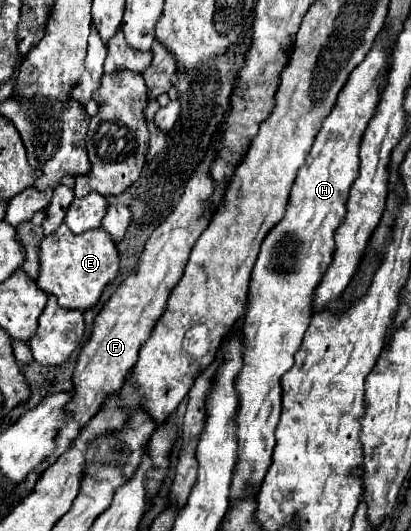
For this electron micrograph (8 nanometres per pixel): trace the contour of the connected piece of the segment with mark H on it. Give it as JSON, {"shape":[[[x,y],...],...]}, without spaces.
{"shape":[[[381,31],[381,35],[377,37],[377,41],[375,41],[373,49],[369,51],[367,59],[365,59],[361,65],[357,65],[357,67],[353,69],[353,73],[349,75],[347,85],[345,85],[343,91],[339,93],[337,105],[333,107],[331,115],[323,121],[323,127],[321,127],[319,135],[315,137],[313,149],[311,149],[311,153],[307,155],[305,165],[303,165],[303,167],[299,169],[299,173],[297,173],[297,179],[295,179],[295,185],[293,185],[293,189],[291,189],[291,197],[289,197],[289,205],[287,205],[285,217],[269,231],[269,235],[265,237],[265,241],[263,241],[263,245],[261,245],[261,253],[259,253],[259,257],[257,257],[257,263],[255,263],[255,269],[253,269],[253,275],[251,275],[253,285],[249,285],[249,301],[247,301],[247,313],[245,313],[245,325],[243,325],[243,343],[245,343],[243,367],[241,367],[241,371],[239,371],[237,377],[235,377],[235,393],[237,393],[237,397],[239,397],[239,411],[237,411],[237,419],[235,419],[235,423],[237,423],[237,431],[235,431],[235,437],[237,437],[237,465],[235,465],[235,473],[233,473],[233,481],[231,481],[231,493],[229,493],[231,505],[233,505],[237,499],[243,499],[243,495],[247,495],[247,493],[251,495],[251,491],[257,493],[259,487],[261,487],[261,483],[263,483],[263,477],[265,477],[265,473],[267,473],[267,469],[269,469],[269,465],[271,465],[271,455],[273,455],[273,447],[275,447],[275,427],[277,427],[279,415],[281,415],[281,377],[293,367],[293,355],[299,351],[301,341],[303,341],[303,333],[307,331],[309,321],[311,321],[311,315],[313,315],[315,289],[317,289],[317,285],[321,283],[321,279],[323,279],[323,275],[325,275],[325,271],[327,271],[327,267],[331,265],[331,259],[333,259],[333,251],[335,251],[335,239],[333,239],[333,235],[335,235],[337,227],[341,225],[341,221],[343,221],[343,217],[345,217],[345,203],[347,203],[347,197],[349,197],[349,189],[351,189],[351,185],[353,185],[353,181],[357,179],[357,173],[359,173],[359,143],[361,143],[361,137],[363,137],[363,133],[365,133],[365,129],[367,129],[367,123],[369,123],[371,117],[375,115],[375,109],[377,109],[377,103],[379,103],[379,89],[381,89],[381,85],[385,83],[385,71],[387,71],[387,63],[389,63],[389,45],[391,45],[391,41],[389,41],[387,31]]]}

